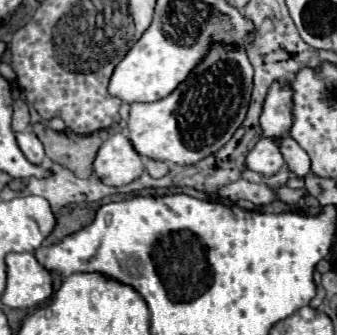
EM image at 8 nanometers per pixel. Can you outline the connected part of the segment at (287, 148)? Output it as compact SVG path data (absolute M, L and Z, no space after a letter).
M285 136L281 140L281 154L283 154L283 158L289 164L289 170L293 174L305 178L311 172L311 158L291 136Z

